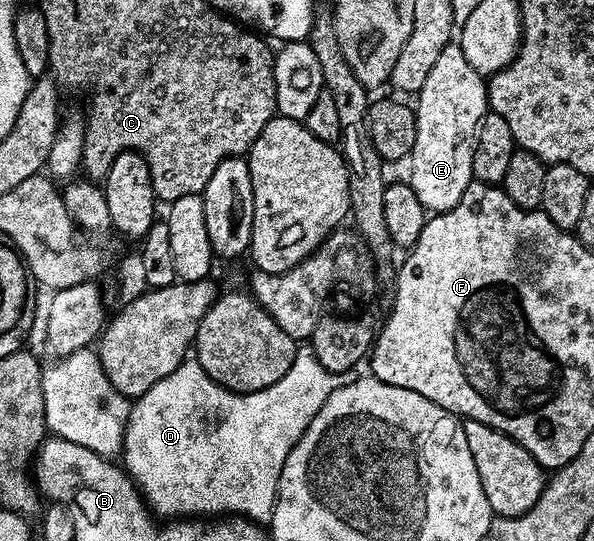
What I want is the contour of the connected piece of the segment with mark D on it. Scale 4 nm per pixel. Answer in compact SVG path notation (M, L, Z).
M309 348L298 349L283 380L275 380L275 384L250 394L236 394L211 380L196 360L183 361L171 376L163 376L159 384L151 384L151 388L130 405L125 439L121 445L121 454L125 458L123 469L136 483L141 497L158 519L240 516L258 524L272 523L279 476L291 448L295 448L315 412L323 408L327 396L346 381L346 375L327 372Z

